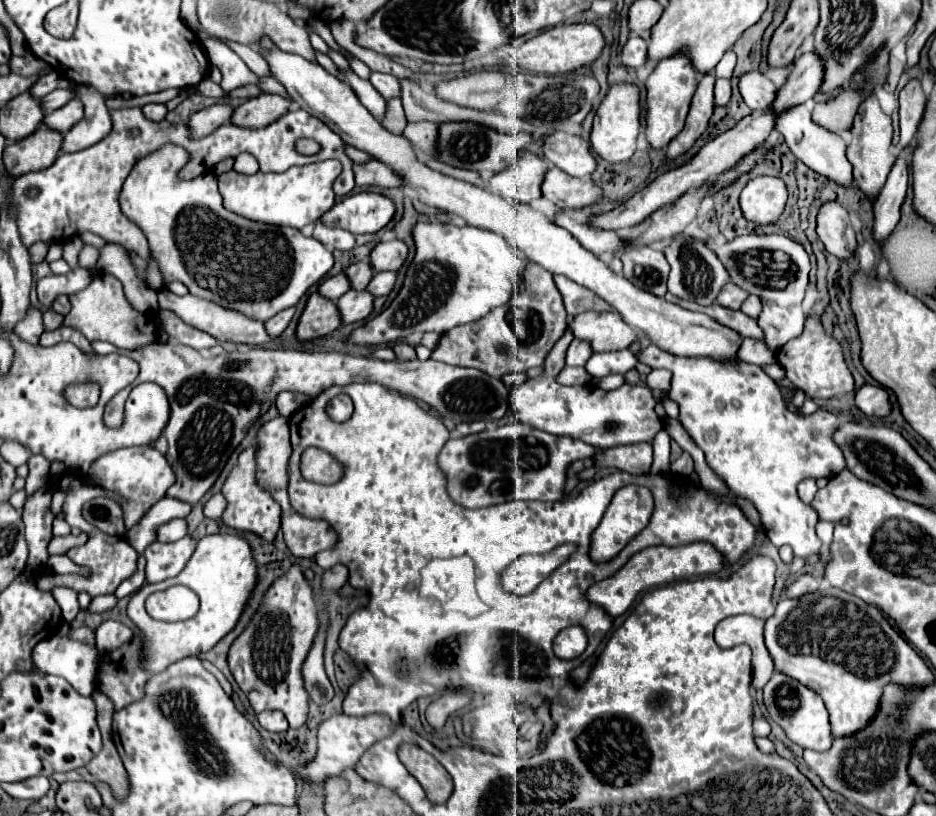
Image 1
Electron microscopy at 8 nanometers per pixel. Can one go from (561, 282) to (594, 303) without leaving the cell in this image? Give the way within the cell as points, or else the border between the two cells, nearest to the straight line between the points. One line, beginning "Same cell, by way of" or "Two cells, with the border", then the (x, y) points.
Same cell, by way of (580, 292)

